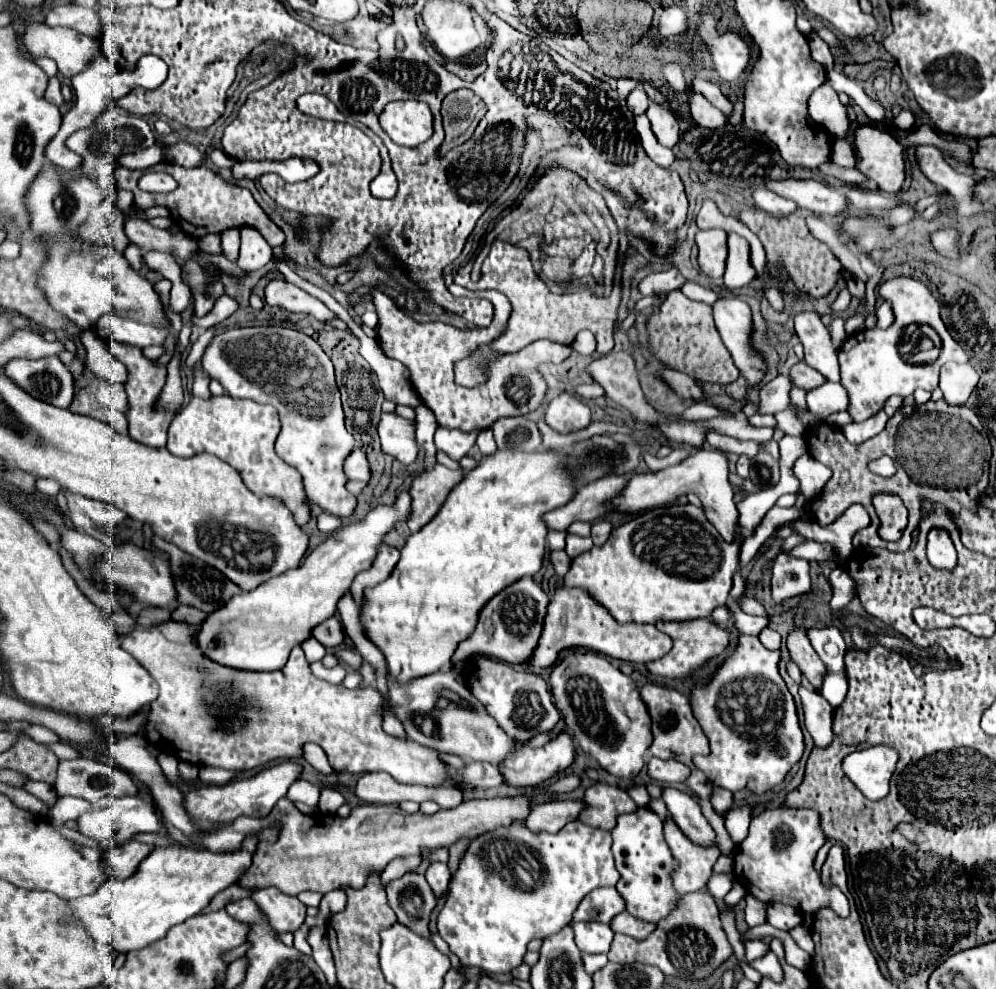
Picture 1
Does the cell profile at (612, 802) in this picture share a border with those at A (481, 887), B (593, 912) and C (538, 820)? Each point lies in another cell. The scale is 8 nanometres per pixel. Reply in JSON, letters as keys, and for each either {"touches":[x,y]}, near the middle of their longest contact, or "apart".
{"A":{"touches":[592,826]},"B":"apart","C":{"touches":[581,808]}}

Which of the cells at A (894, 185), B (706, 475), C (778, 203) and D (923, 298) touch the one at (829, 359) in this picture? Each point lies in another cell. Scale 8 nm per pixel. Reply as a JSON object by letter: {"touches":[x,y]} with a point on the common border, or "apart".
{"A":"apart","B":"apart","C":"apart","D":{"touches":[839,366]}}

